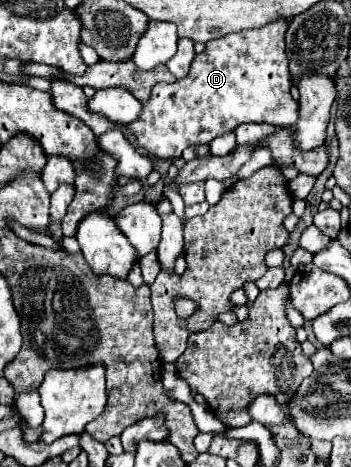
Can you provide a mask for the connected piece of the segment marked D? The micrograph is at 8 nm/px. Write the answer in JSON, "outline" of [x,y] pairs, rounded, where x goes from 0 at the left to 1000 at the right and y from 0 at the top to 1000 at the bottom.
{"outline":[[[795,39],[744,60],[664,69],[635,81],[595,86],[584,94],[584,111],[556,116],[533,167],[499,171],[493,180],[442,184],[425,218],[407,223],[402,261],[385,257],[368,266],[373,283],[385,283],[385,291],[396,296],[396,308],[464,343],[499,343],[516,338],[516,325],[533,313],[595,308],[624,287],[670,278],[692,261],[761,261],[789,274],[840,270],[840,261],[852,257],[852,218],[823,201],[829,158],[812,103],[818,56],[818,43]]]}

